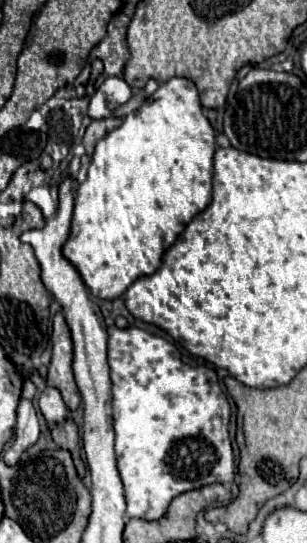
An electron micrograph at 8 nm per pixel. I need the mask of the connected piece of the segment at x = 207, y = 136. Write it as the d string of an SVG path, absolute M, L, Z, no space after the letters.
M172 78L172 80L164 82L164 84L160 84L160 88L152 96L148 96L146 102L138 110L134 110L132 114L128 114L124 118L124 122L116 130L108 132L96 144L96 150L92 154L92 164L88 168L88 178L76 190L72 232L70 232L68 242L64 244L64 256L78 268L78 272L84 278L84 284L88 286L88 290L92 292L92 296L98 296L98 298L104 298L104 300L114 300L114 298L122 296L126 292L126 288L134 280L138 280L140 276L146 276L146 274L154 274L158 270L158 266L162 262L164 250L174 244L174 240L178 238L178 234L182 234L182 230L186 226L184 218L188 218L188 222L190 222L200 210L204 210L210 204L210 198L212 198L212 156L214 156L214 150L216 150L214 128L210 126L208 118L202 114L198 90L196 90L194 82L188 80L188 78Z

